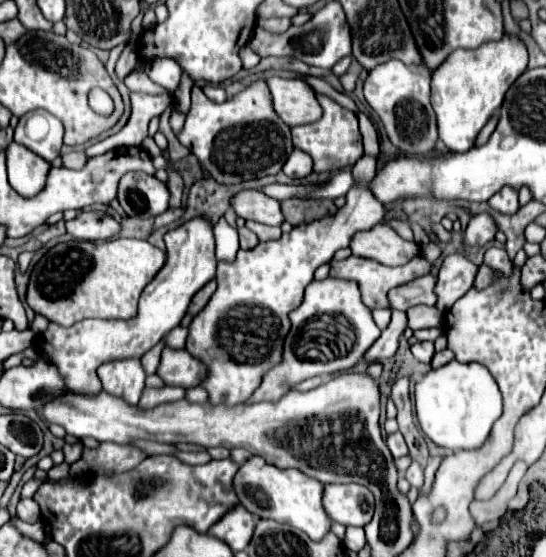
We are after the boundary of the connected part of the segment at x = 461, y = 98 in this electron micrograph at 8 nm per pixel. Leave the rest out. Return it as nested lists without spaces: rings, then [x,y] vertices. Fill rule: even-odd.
[[[504,32],[500,40],[486,42],[476,50],[454,50],[432,74],[432,108],[438,118],[440,140],[448,150],[466,152],[490,116],[500,108],[510,84],[526,70],[528,50],[516,36]]]

